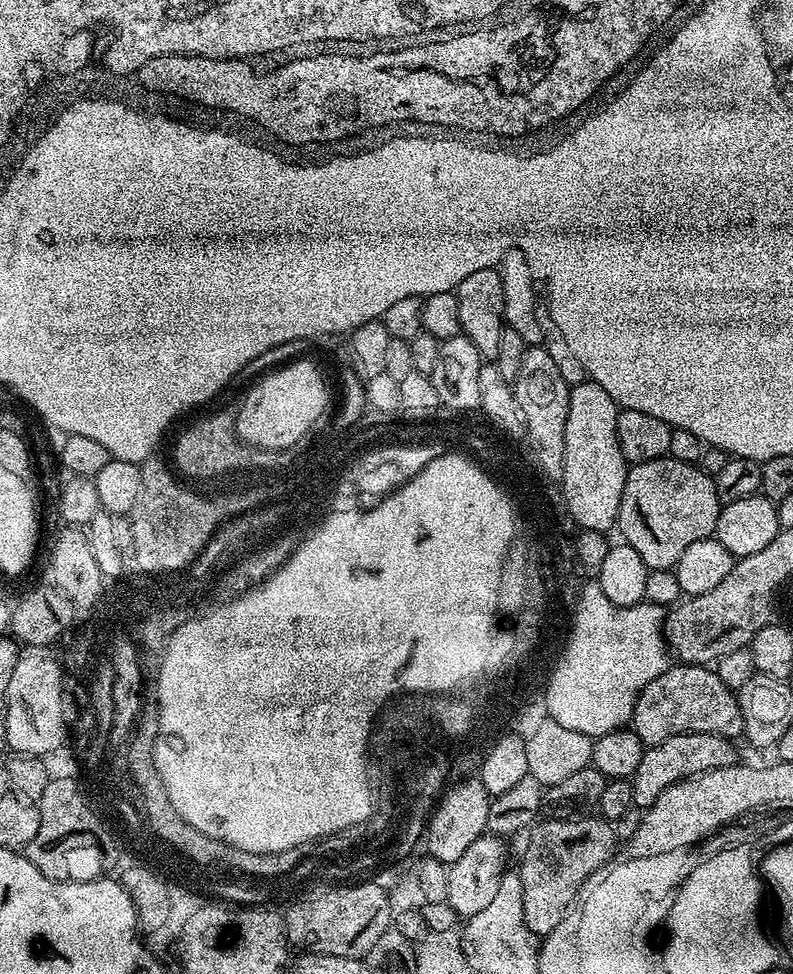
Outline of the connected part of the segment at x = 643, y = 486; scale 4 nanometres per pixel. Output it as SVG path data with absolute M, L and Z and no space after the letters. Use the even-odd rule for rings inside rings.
M670 455L659 456L650 462L629 467L616 523L618 532L624 535L621 536L623 543L634 546L634 550L638 550L642 562L646 562L649 570L654 568L672 570L675 569L678 558L682 558L684 551L694 542L702 542L715 533L721 507L715 479L703 472L699 464L687 464L681 460L675 460Z

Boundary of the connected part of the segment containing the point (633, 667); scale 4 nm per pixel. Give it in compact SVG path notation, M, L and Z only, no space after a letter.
M588 582L584 586L584 604L580 604L576 636L572 636L572 648L568 648L568 656L556 668L556 680L548 688L548 708L552 708L549 719L558 722L558 726L595 738L623 728L631 721L638 694L670 666L670 652L666 647L666 612L661 605L641 602L625 608L614 606L602 594L599 583Z

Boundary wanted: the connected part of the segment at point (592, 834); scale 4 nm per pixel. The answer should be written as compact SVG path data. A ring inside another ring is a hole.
M589 814L577 816L574 820L544 818L531 829L532 837L524 848L518 871L522 882L524 921L536 937L549 936L554 926L558 926L568 913L568 907L574 902L586 878L616 855L618 843L612 828L615 827L609 821Z

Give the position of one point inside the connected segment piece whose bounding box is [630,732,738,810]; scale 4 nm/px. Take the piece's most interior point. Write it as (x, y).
(681, 756)

